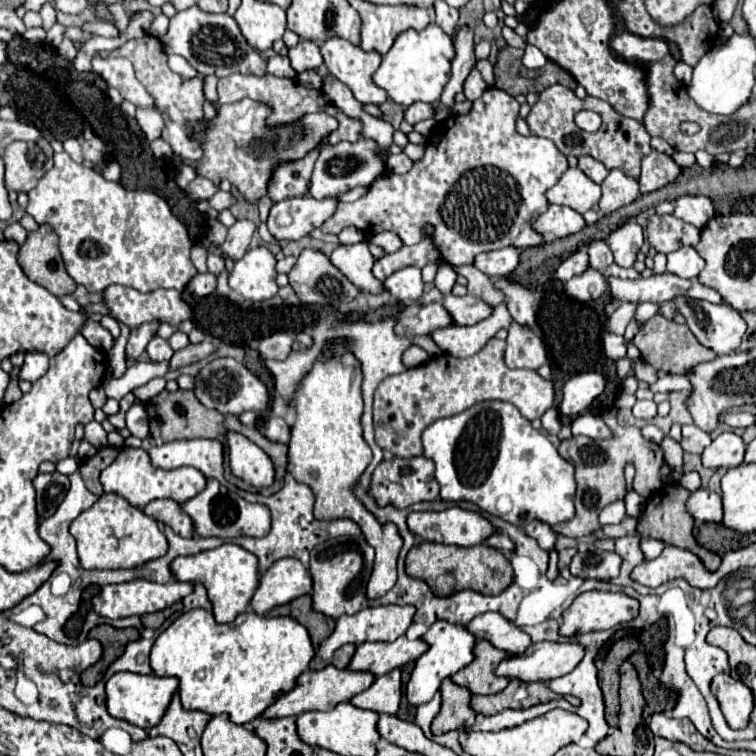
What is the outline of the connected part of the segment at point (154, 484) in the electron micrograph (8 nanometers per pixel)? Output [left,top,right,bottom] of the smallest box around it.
[101,447,207,509]

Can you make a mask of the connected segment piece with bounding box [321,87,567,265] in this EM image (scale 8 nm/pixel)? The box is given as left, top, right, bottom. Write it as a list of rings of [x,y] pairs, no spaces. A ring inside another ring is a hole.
[[[489,87],[483,97],[473,103],[473,109],[467,115],[451,115],[447,121],[439,123],[439,131],[433,131],[433,137],[429,137],[423,159],[417,161],[409,173],[385,173],[357,201],[339,203],[337,211],[321,225],[321,231],[337,235],[343,227],[355,225],[363,233],[395,231],[405,245],[415,245],[423,239],[423,227],[431,225],[435,239],[439,239],[439,257],[449,265],[471,265],[479,253],[497,249],[497,243],[501,247],[513,245],[517,249],[545,243],[545,239],[531,229],[531,223],[547,211],[549,201],[545,193],[559,181],[559,175],[567,171],[567,159],[553,141],[537,135],[523,137],[515,131],[519,107],[521,105],[513,95]],[[505,213],[515,213],[513,221],[507,225]]]

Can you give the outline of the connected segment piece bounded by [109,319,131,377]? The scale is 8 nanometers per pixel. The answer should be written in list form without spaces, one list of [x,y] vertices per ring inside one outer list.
[[[117,319],[119,327],[121,327],[121,337],[117,341],[117,345],[109,351],[109,365],[113,367],[113,377],[121,377],[127,369],[127,361],[125,361],[125,347],[127,347],[127,339],[129,339],[129,327],[125,327],[119,319]]]

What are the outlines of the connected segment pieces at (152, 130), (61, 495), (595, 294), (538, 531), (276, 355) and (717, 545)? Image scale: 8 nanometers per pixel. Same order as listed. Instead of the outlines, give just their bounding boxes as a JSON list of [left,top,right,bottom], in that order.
[[137,109,165,141],[33,473,69,519],[565,267,607,301],[525,519,557,551],[258,333,293,359],[695,523,735,555]]

